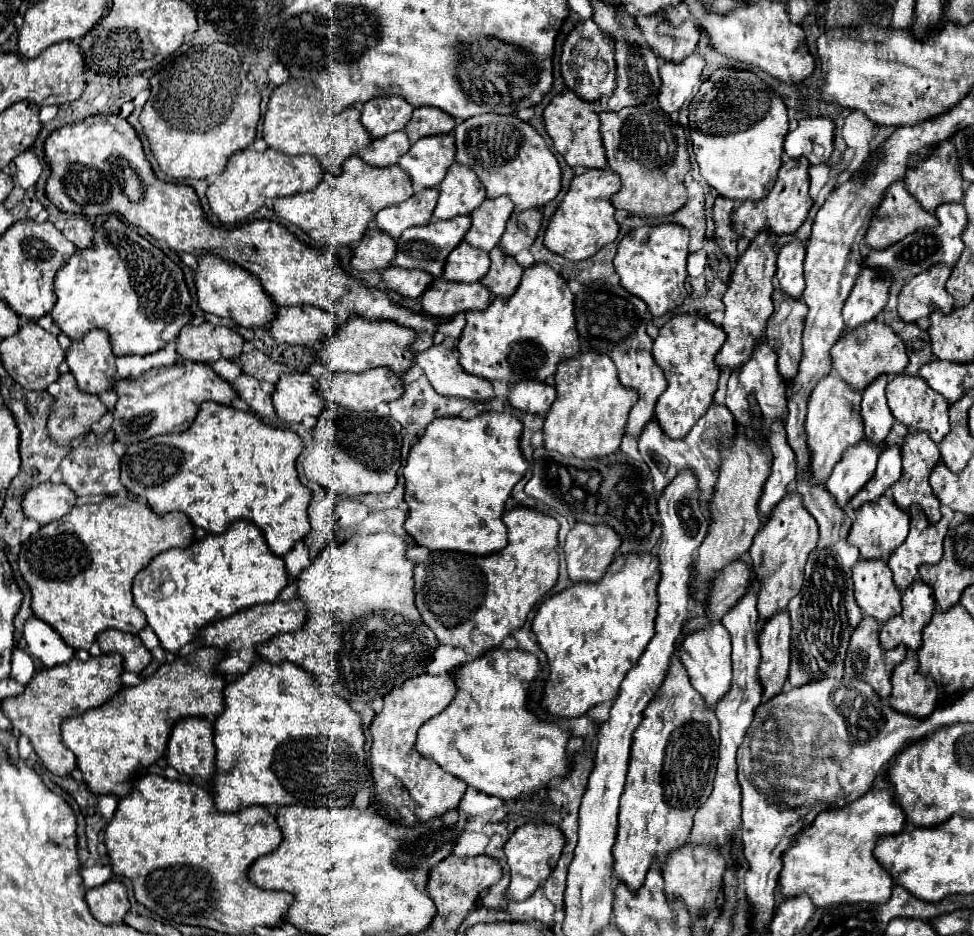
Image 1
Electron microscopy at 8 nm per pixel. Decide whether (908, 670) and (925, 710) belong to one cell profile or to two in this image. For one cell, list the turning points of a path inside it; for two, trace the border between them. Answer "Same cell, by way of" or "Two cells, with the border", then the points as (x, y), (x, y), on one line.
Same cell, by way of (898, 680), (916, 710)

